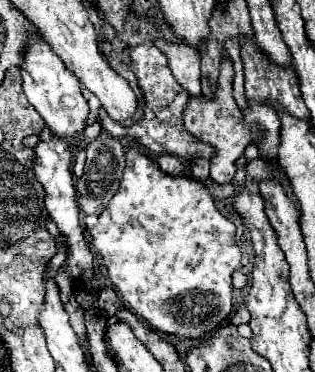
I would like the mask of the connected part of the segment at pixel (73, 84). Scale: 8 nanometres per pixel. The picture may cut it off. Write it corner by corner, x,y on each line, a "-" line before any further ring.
28,38
24,46
24,62
20,66
22,86
28,102
36,108
36,112
44,118
46,126
62,138
76,138
86,128
88,118
88,104
82,96
78,78
66,68
60,56
52,52
52,48
42,38

